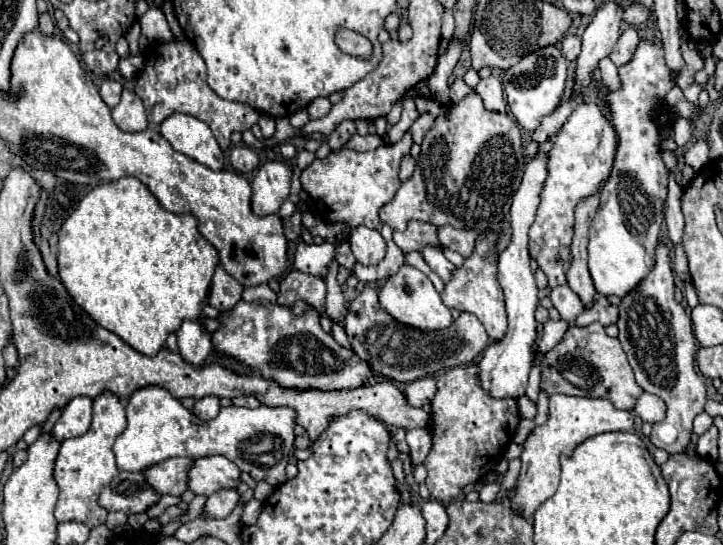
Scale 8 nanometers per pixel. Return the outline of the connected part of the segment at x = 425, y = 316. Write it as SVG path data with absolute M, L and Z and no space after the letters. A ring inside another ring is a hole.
M402 265L396 275L388 277L384 287L378 291L378 301L380 301L380 307L384 307L384 311L388 311L396 321L416 327L420 331L440 331L450 327L452 323L450 309L442 303L428 275L424 275L422 271L410 265Z

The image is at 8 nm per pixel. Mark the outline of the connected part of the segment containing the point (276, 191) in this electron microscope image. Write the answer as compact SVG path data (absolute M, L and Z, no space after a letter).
M266 161L258 175L252 181L252 211L256 215L270 215L278 213L278 207L288 199L290 195L290 183L292 183L292 165L286 161Z

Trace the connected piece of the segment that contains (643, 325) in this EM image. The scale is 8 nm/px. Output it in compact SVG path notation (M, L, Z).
M666 243L656 245L656 263L652 271L648 273L646 279L642 279L628 295L622 297L618 305L618 341L628 357L628 363L636 375L636 383L648 391L658 395L666 405L666 419L652 425L652 435L650 441L654 447L660 447L668 453L682 453L684 447L690 443L692 435L692 419L704 411L706 403L706 387L702 381L702 375L696 371L696 337L692 333L692 321L686 315L684 307L674 299L674 275L672 275L672 265L670 265L670 249Z

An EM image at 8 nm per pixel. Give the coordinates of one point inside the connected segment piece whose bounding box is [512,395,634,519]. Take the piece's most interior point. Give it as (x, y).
(572, 420)

